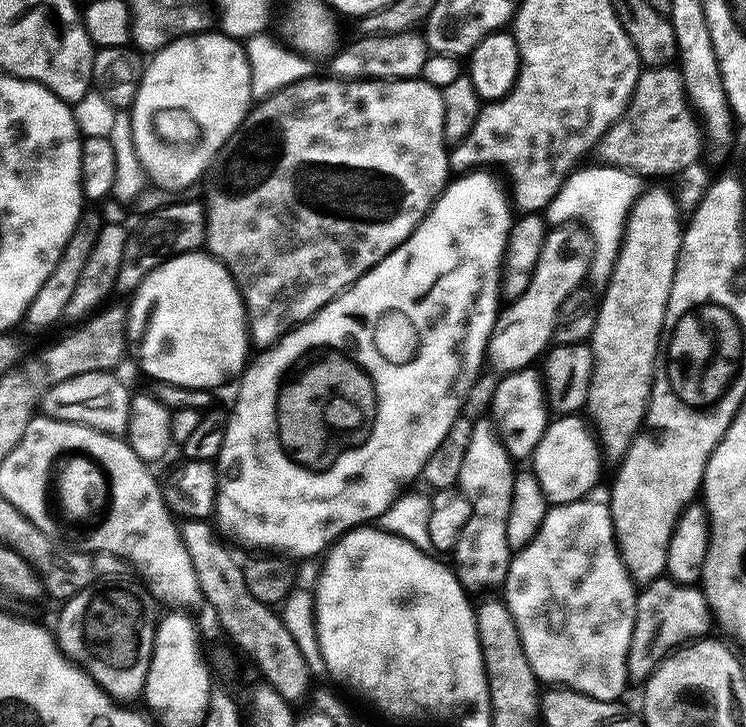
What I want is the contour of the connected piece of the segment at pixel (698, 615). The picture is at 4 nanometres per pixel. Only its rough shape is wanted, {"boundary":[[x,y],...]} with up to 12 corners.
{"boundary":[[671,578],[639,589],[629,681],[709,635],[703,591]]}

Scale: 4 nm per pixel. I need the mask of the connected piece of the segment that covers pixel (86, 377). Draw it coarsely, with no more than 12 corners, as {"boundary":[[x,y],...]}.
{"boundary":[[115,371],[78,374],[42,412],[107,436],[128,431],[133,393]]}

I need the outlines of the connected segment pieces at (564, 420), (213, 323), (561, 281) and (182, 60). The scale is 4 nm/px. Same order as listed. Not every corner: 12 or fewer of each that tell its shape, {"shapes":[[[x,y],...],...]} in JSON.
{"shapes":[[[560,414],[530,457],[549,505],[585,499],[602,448],[589,421]],[[200,250],[138,285],[128,339],[153,381],[243,373],[244,299]],[[583,223],[549,231],[526,294],[496,317],[486,360],[535,365],[560,307],[585,283],[596,241]],[[220,30],[147,61],[130,109],[144,175],[205,179],[254,104]]]}

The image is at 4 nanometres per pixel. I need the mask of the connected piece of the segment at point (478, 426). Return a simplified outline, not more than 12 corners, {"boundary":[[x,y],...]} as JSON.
{"boundary":[[491,419],[472,425],[454,549],[465,589],[503,585],[514,461]]}

